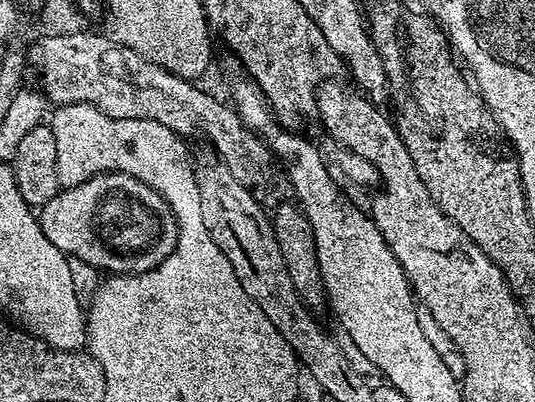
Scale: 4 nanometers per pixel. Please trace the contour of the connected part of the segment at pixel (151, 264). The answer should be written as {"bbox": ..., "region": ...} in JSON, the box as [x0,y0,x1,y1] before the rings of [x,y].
{"bbox":[37,171,179,275],"region":[[[106,171],[86,179],[76,187],[60,189],[53,201],[38,208],[37,214],[41,233],[45,233],[45,237],[49,237],[49,241],[53,241],[53,245],[57,245],[57,249],[61,249],[64,255],[81,258],[100,273],[111,275],[140,275],[152,271],[172,253],[179,232],[167,198],[145,185],[145,181],[120,171]]]}

